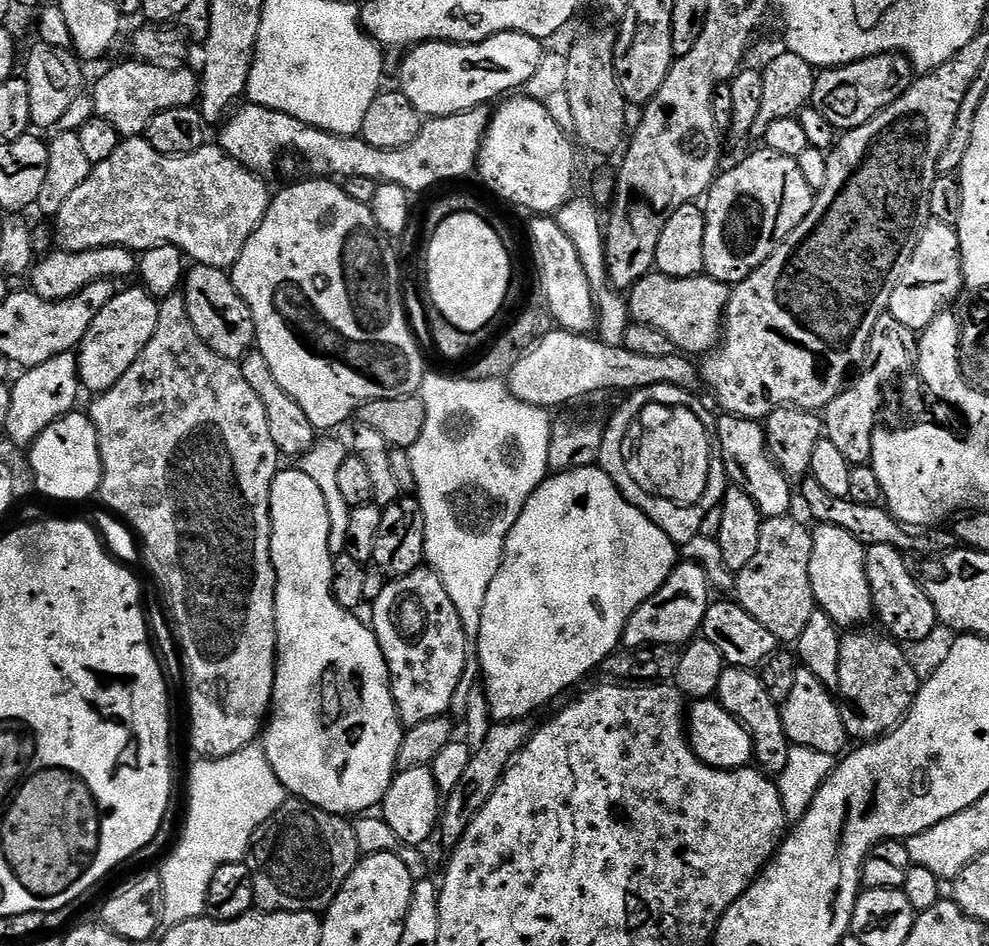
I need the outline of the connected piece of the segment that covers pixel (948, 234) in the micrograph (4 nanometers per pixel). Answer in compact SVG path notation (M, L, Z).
M929 219L920 229L920 237L914 246L914 254L898 282L894 294L890 294L888 312L902 326L919 333L928 328L934 318L945 311L944 308L960 291L965 291L964 271L960 257L960 239L955 227L946 222Z

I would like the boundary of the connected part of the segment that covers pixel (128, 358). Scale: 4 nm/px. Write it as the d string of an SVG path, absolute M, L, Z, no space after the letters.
M142 286L117 291L116 295L98 310L98 318L90 322L90 330L82 338L78 351L75 353L80 387L86 393L99 394L110 390L130 366L146 350L146 342L154 338L154 326L158 326L158 310L156 297L150 295Z

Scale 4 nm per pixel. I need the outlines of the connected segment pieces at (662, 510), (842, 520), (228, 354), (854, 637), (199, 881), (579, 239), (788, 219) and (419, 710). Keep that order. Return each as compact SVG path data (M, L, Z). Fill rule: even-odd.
M659 384L649 388L639 388L637 392L631 393L625 400L628 401L613 414L612 421L604 428L598 466L618 485L625 498L634 507L645 512L677 546L682 546L686 542L690 542L690 538L700 535L702 518L706 518L710 509L717 507L724 499L724 490L730 484L724 470L724 459L718 450L713 451L710 474L706 474L706 494L702 494L700 503L657 506L653 497L641 493L638 482L624 480L624 476L620 476L620 472L624 472L624 468L620 468L620 440L624 440L624 432L626 432L628 438L632 440L632 444L626 448L626 456L636 460L640 456L640 448L644 448L644 440L648 440L648 432L656 432L656 428L660 428L660 424L664 424L664 420L669 420L671 416L676 416L677 411L680 412L685 406L691 405L694 396L693 393L683 392L678 386ZM655 506L660 508L655 508Z
M804 478L798 484L798 496L804 499L808 512L813 516L816 524L829 524L838 526L838 530L846 530L846 534L854 534L854 538L861 544L881 544L882 546L894 546L898 551L905 554L911 552L928 552L924 554L943 554L953 552L955 548L961 547L960 540L955 531L947 527L937 526L935 528L915 528L909 524L898 522L884 506L862 506L858 502L846 499L840 500L837 496L826 494L822 486L811 478Z
M193 263L185 271L182 295L186 302L186 314L190 314L190 322L194 325L198 338L202 338L202 342L206 342L206 346L210 346L210 350L214 350L214 354L222 354L222 358L239 362L253 351L256 343L254 318L251 312L245 309L244 299L238 294L231 275L225 269Z
M848 630L840 637L838 696L856 711L842 711L842 722L849 737L856 742L871 742L887 736L902 723L920 693L922 676L916 673L897 641L879 631L860 631L864 630Z
M259 743L247 744L226 758L200 758L195 762L188 776L188 821L184 833L176 849L158 868L164 891L162 925L165 929L205 915L210 878L214 878L223 864L239 864L247 852L249 855L254 837L286 799L282 782Z
M587 195L579 196L569 200L559 212L555 213L554 219L562 226L562 234L570 238L574 250L578 252L578 258L582 260L582 270L586 272L586 278L592 287L592 298L596 301L598 338L603 344L618 348L623 345L630 323L628 301L608 283L608 267L604 257L606 232L602 227L602 216L596 213L599 212L597 205L593 204Z
M761 147L759 151L738 161L729 172L721 171L706 193L708 204L703 205L706 218L704 272L729 286L741 284L750 273L758 270L758 266L762 266L766 258L770 258L770 254L778 250L781 242L803 222L812 209L814 190L810 182L802 178L802 170L798 170L796 158L774 154L766 147Z
M421 566L410 574L389 579L371 608L370 627L386 658L393 702L396 703L397 714L403 727L410 729L422 722L441 719L447 713L444 711L455 700L457 703L456 691L461 691L462 674L466 670L466 662L470 659L468 635L466 630L462 630L462 618L458 618L458 610L454 610L454 602L450 602L450 594L446 594L442 578L431 568Z

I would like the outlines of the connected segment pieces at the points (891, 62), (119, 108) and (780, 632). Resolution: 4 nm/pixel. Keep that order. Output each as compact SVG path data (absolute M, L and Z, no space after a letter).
M887 52L870 58L862 58L841 68L825 68L816 77L814 94L810 104L821 112L826 122L836 130L857 128L874 118L890 102L898 102L911 86L914 69L908 57L898 52Z
M128 58L125 64L116 64L90 88L95 115L110 122L122 138L143 137L154 114L174 110L178 106L193 107L198 100L198 76L188 68L167 68L164 62L149 62Z
M792 514L767 517L753 560L734 576L736 603L750 614L750 618L762 622L762 626L784 646L795 645L796 640L802 638L804 627L810 623L810 614L818 611L810 586L812 534L809 525L794 517Z

